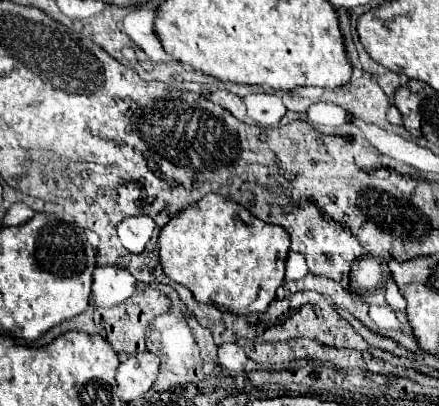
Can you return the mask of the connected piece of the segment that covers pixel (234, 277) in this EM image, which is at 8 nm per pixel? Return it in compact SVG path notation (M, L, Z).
M205 195L195 207L187 207L161 229L159 249L159 263L165 275L175 283L185 285L197 301L213 303L235 315L249 315L239 311L263 313L277 297L277 289L281 287L285 275L289 233L279 225L269 225L257 219L235 201L229 201L219 195Z

